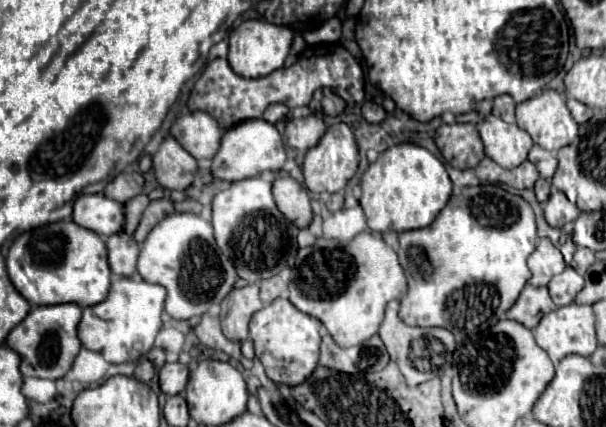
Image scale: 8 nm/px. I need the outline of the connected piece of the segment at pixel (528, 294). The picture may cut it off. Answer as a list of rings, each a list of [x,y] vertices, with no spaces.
[[[526,285],[518,297],[518,301],[508,309],[506,317],[514,319],[518,323],[522,323],[528,329],[534,329],[540,321],[540,317],[544,313],[550,313],[552,309],[556,309],[556,305],[552,303],[548,289],[546,287],[532,287]]]

